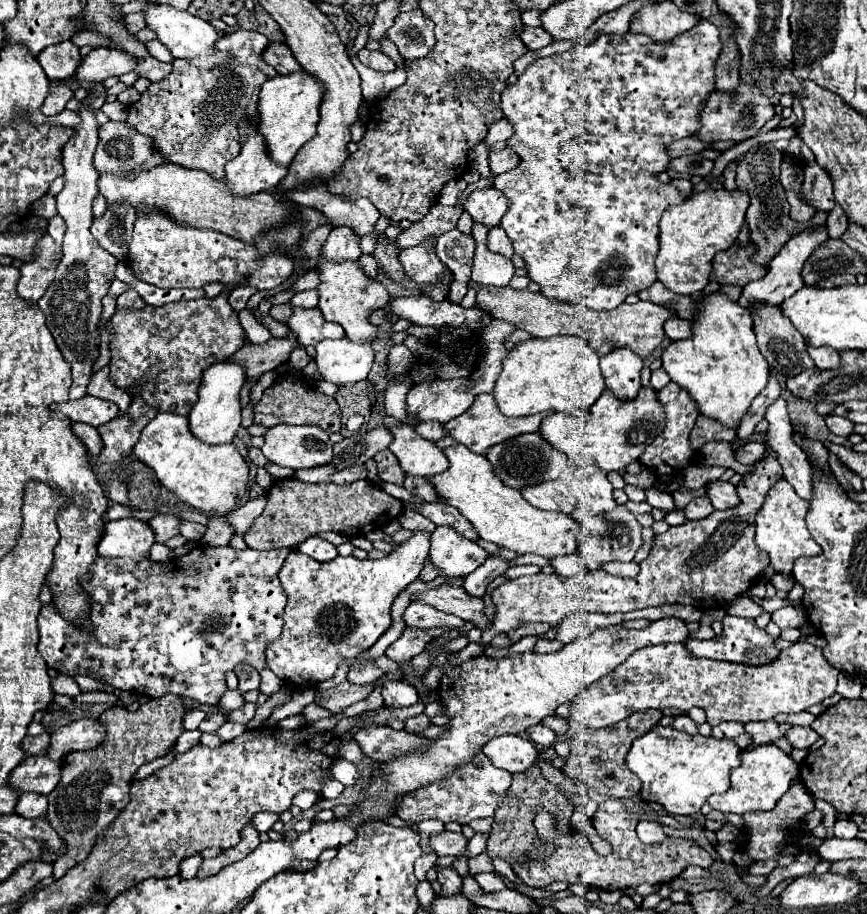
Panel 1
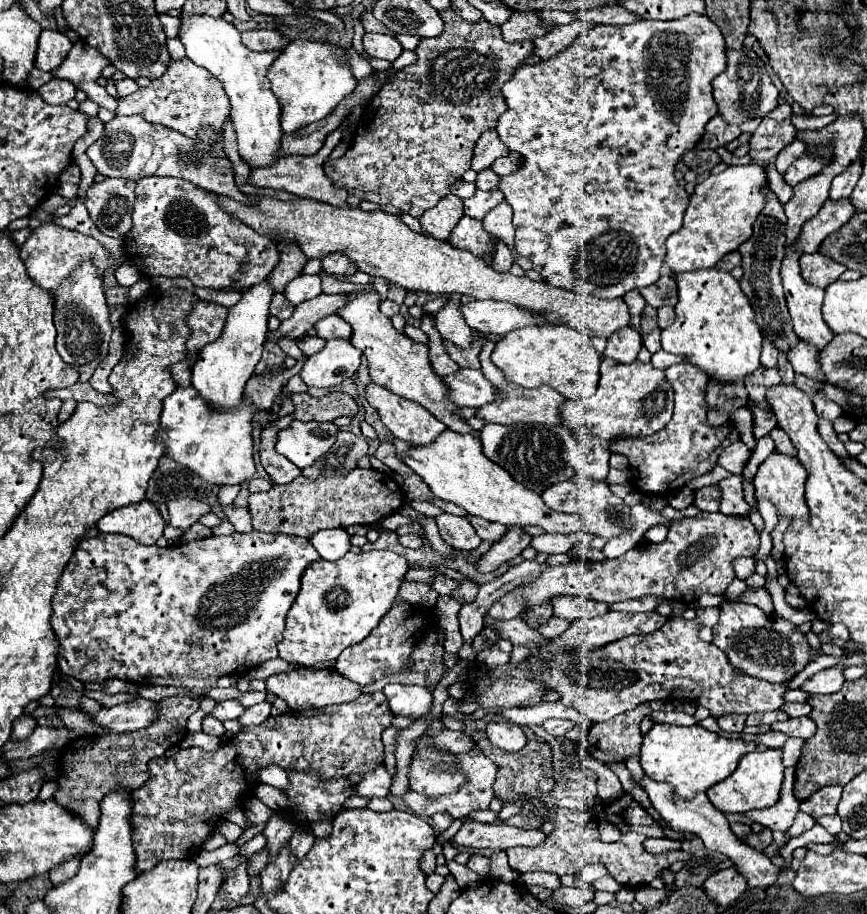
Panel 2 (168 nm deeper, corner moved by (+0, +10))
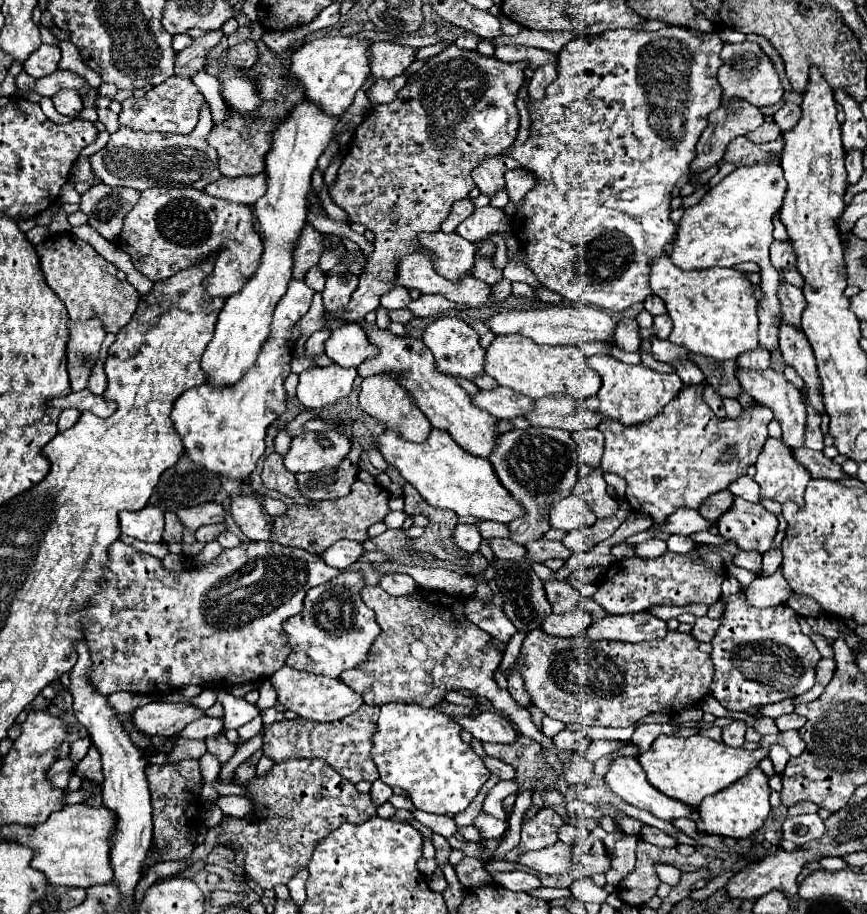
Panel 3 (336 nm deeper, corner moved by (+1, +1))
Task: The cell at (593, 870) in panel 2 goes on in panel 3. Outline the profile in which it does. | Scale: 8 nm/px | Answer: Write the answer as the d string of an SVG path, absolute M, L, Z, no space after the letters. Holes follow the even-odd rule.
M625 835L615 843L615 857L611 861L611 869L605 873L607 883L619 885L625 875L629 875L635 867L635 847L637 847L635 835Z

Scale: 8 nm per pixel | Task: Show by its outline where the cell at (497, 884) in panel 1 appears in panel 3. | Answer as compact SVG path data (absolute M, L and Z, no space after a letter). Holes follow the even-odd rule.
M463 857L457 865L455 865L455 873L457 873L457 879L463 887L481 887L481 885L487 885L491 883L491 875L485 871L483 867L483 861L475 859L475 857Z

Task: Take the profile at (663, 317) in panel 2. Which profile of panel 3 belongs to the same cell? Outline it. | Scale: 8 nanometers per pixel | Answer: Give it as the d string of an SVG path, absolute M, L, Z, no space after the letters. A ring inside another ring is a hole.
M657 315L655 319L653 319L653 329L655 329L655 335L659 337L659 339L667 339L669 337L669 333L671 333L671 319L667 317L667 315Z

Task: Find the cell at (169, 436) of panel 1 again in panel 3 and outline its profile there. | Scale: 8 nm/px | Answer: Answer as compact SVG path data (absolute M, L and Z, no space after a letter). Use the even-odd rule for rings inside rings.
M289 281L287 293L275 307L269 339L261 345L257 363L241 377L237 387L209 387L199 385L185 391L173 407L171 419L183 439L185 453L205 469L243 481L255 469L259 457L265 453L267 427L287 411L287 391L283 387L291 373L293 351L289 347L293 325L309 311L315 291L305 281Z

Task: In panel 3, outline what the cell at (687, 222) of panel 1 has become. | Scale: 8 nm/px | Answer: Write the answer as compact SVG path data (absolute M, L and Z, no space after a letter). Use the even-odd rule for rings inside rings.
M761 159L755 165L743 165L737 167L733 173L729 173L721 183L717 183L713 189L705 193L705 197L689 207L679 223L677 239L673 241L673 253L671 259L681 269L705 269L705 267L733 267L743 261L755 261L761 267L763 273L763 299L757 307L759 315L759 343L767 347L769 351L777 347L777 327L783 321L781 303L777 297L779 289L779 271L769 261L769 247L773 243L773 217L781 209L783 197L785 197L785 179L779 159Z

